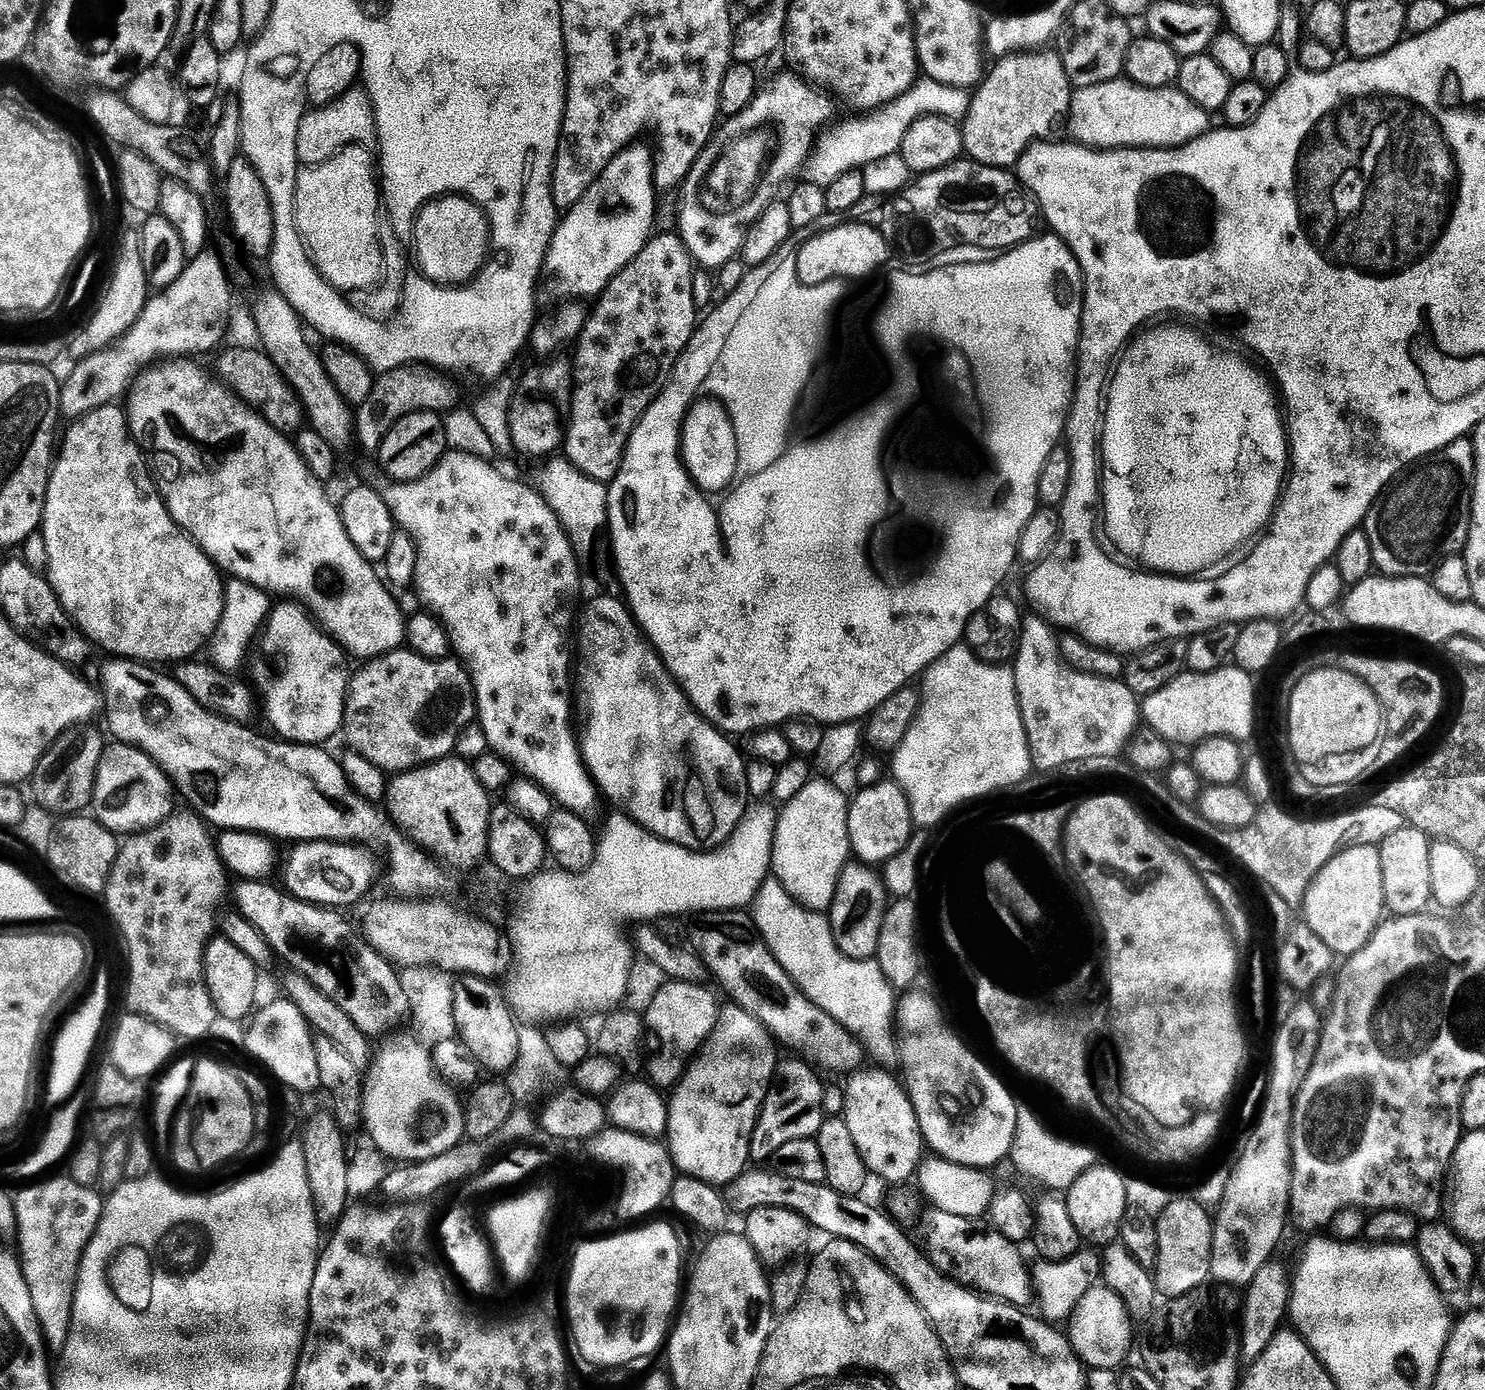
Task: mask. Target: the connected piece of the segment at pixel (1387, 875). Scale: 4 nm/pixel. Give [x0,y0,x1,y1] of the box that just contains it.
[1378,826,1434,917]

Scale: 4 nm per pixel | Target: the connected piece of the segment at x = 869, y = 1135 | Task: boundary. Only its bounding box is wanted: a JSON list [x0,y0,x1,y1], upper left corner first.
[842,1066,926,1186]

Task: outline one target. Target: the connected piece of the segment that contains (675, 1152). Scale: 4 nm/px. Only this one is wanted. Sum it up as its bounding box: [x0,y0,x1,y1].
[666,1007,778,1186]

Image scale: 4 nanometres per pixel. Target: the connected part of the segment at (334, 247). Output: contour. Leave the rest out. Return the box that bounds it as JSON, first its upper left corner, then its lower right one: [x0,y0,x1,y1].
[294,145,384,294]

